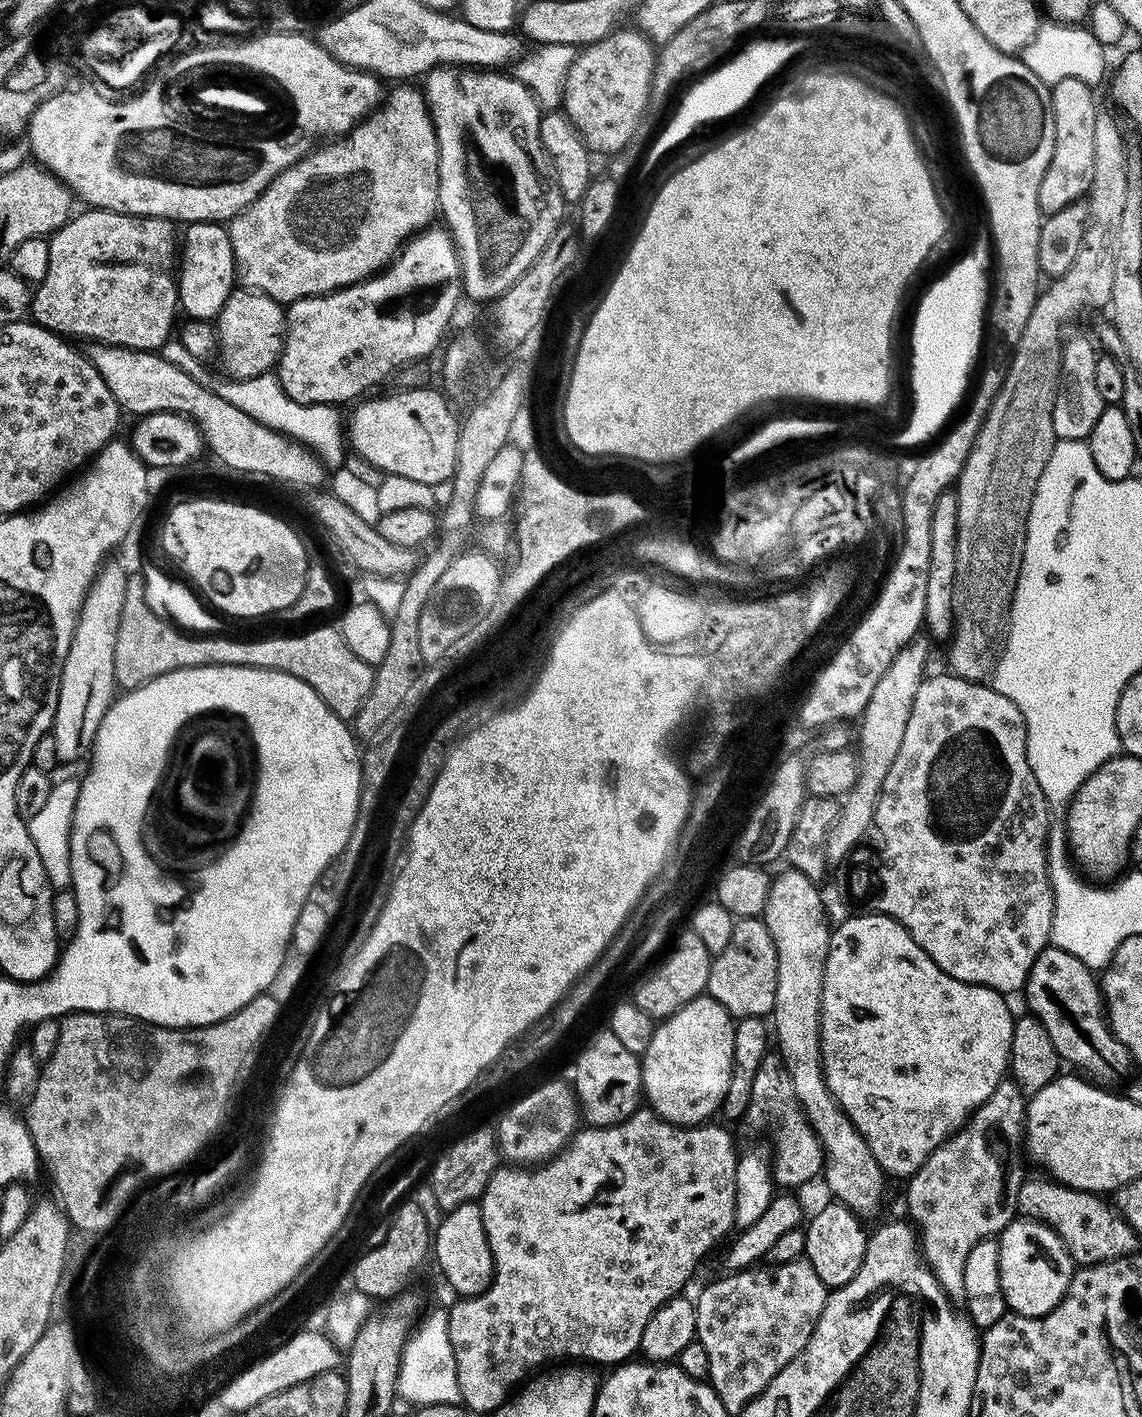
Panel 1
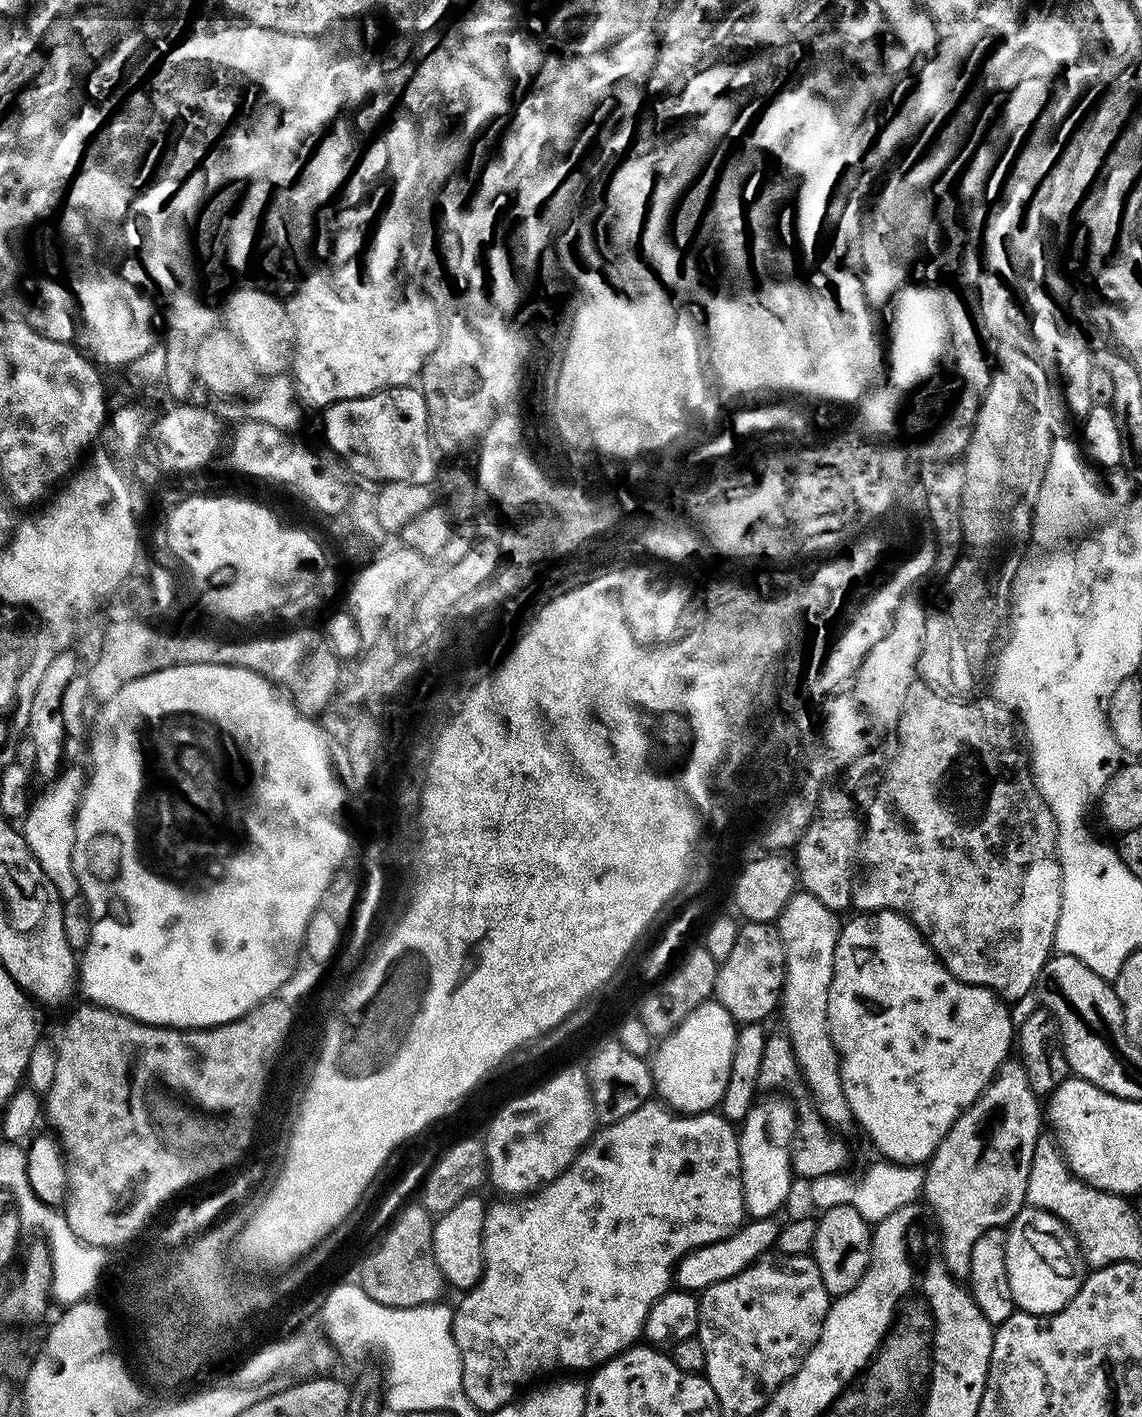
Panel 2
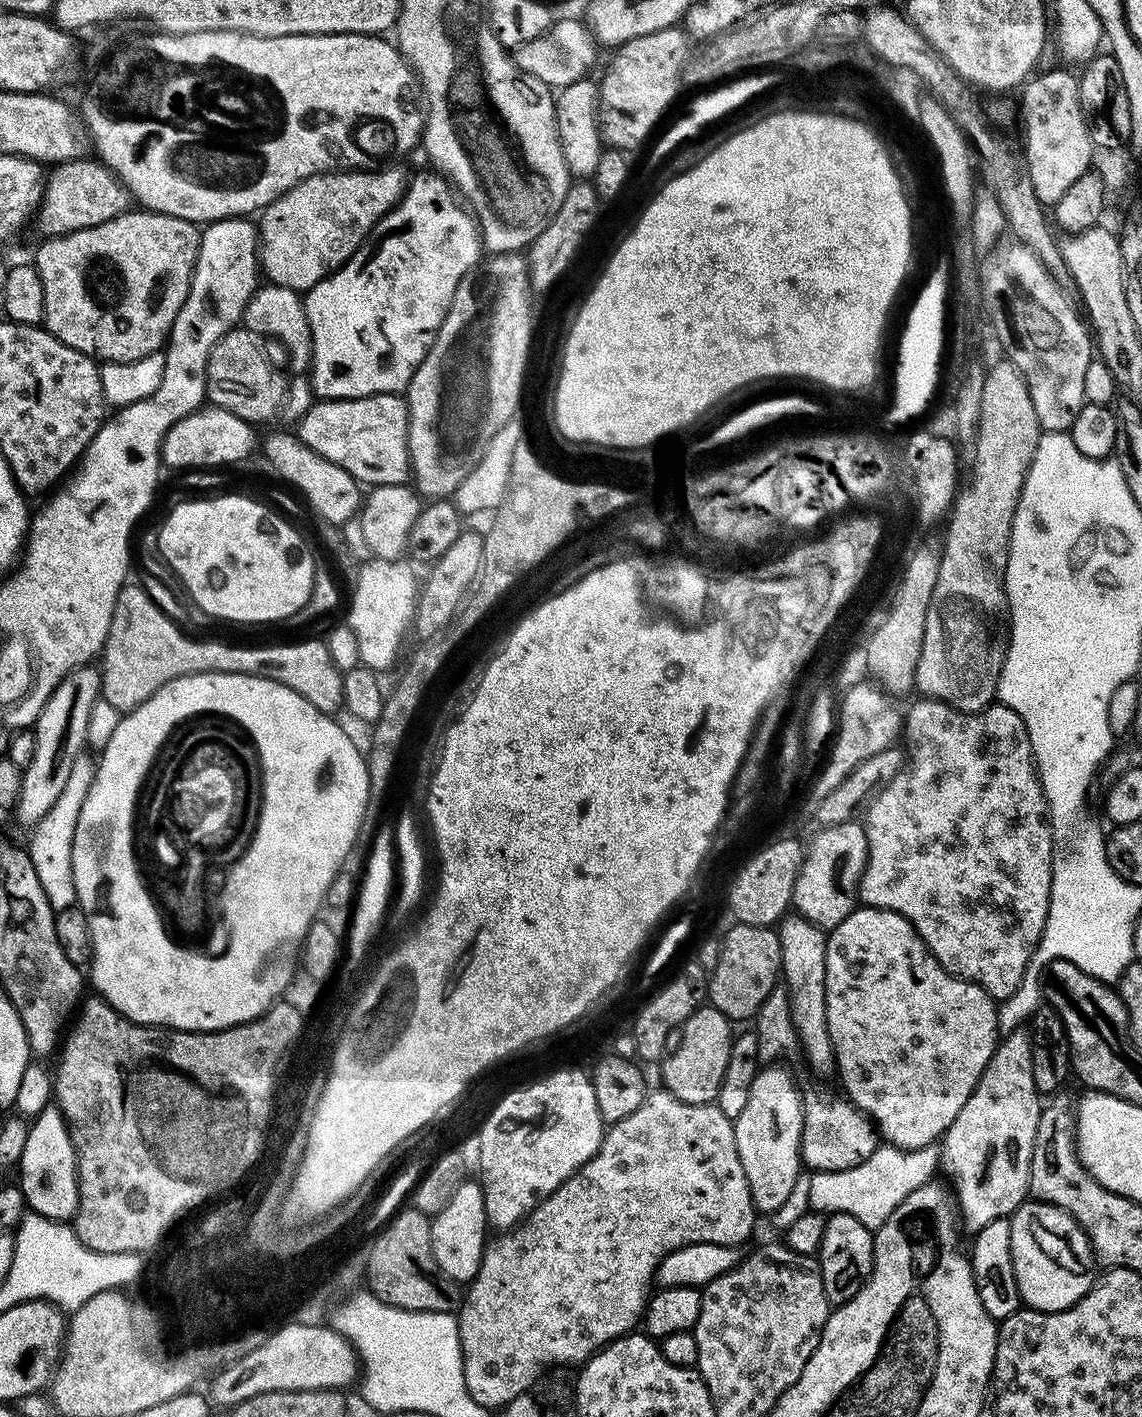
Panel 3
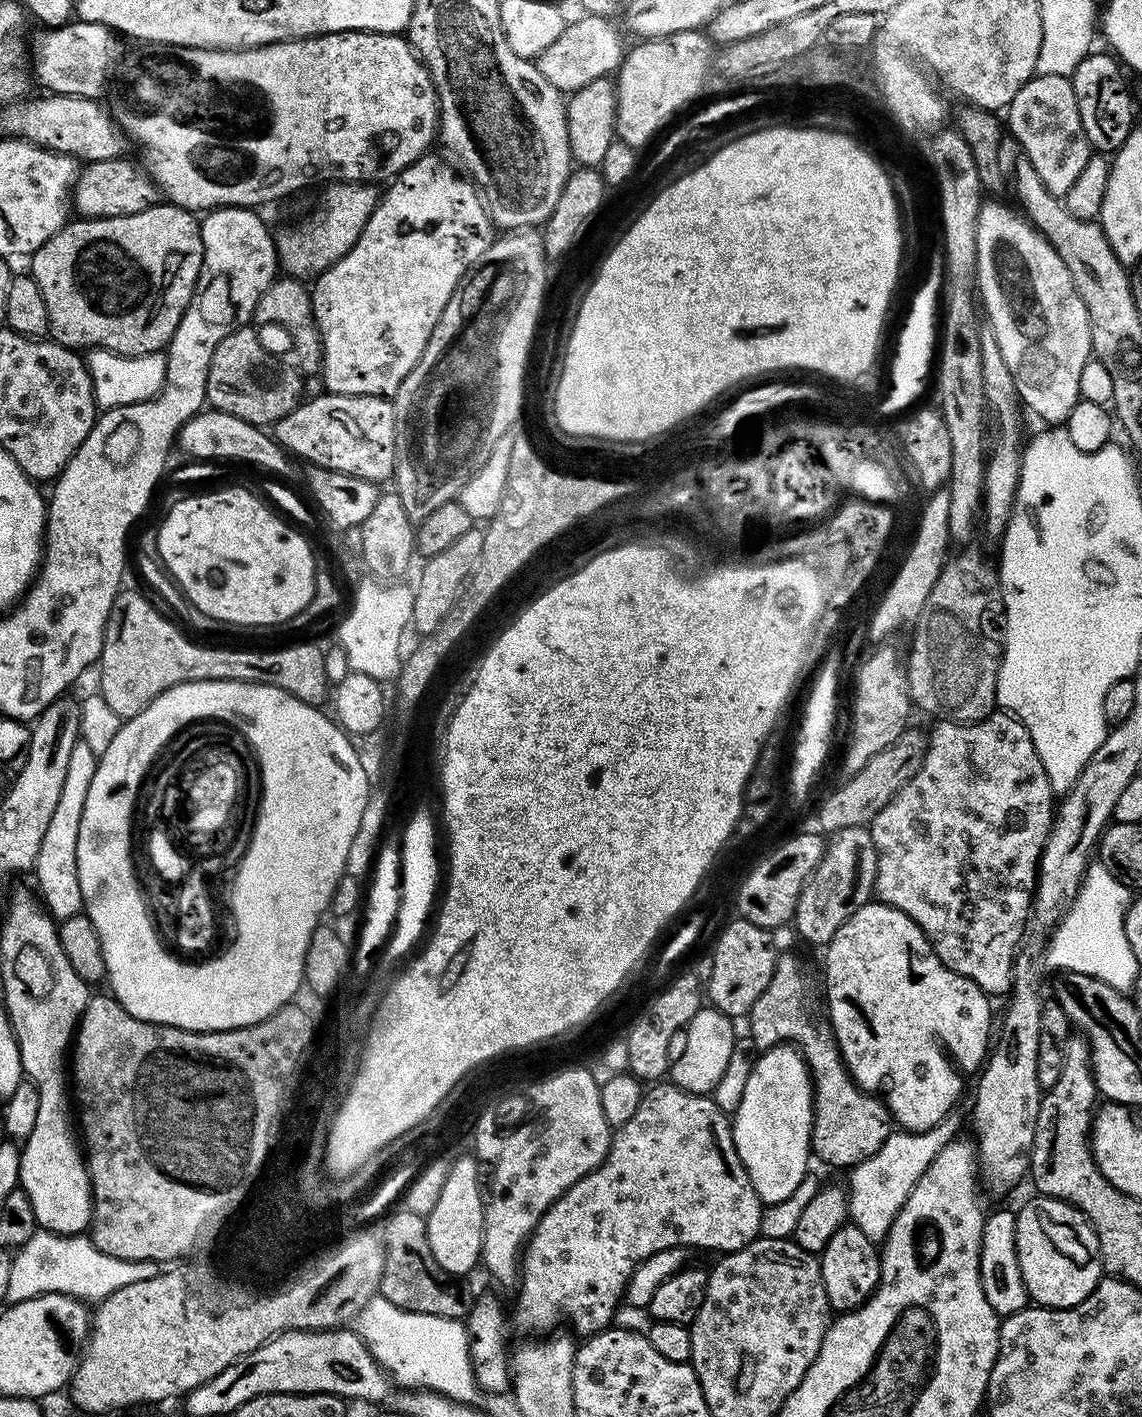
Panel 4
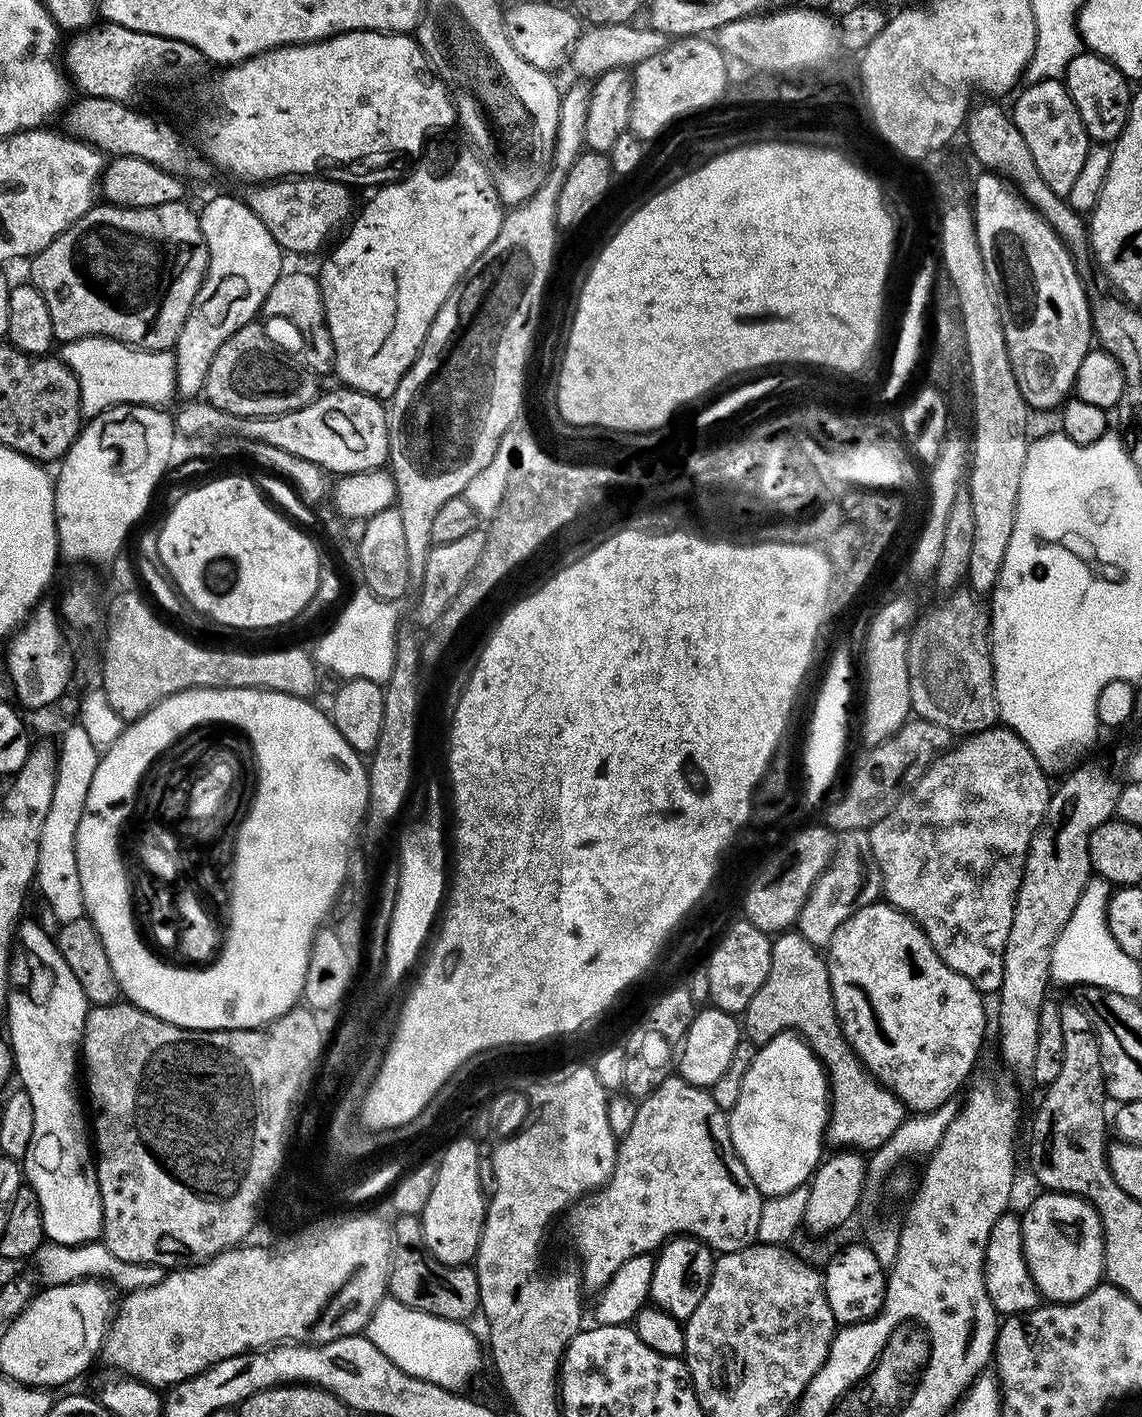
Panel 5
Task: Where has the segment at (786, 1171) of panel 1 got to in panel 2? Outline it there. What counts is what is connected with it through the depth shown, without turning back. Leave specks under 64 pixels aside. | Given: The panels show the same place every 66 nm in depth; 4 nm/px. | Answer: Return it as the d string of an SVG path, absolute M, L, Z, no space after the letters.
M769 1035L764 1053L762 1053L762 1070L758 1070L758 1082L760 1088L777 1088L777 1093L794 1099L794 1111L796 1113L796 1133L792 1135L792 1171L797 1177L805 1176L805 1181L811 1181L822 1175L834 1175L839 1173L848 1160L848 1152L839 1135L833 1132L823 1118L816 1113L816 1107L812 1105L812 1098L808 1094L808 1088L804 1085L798 1064L792 1053L792 1047L787 1035Z

